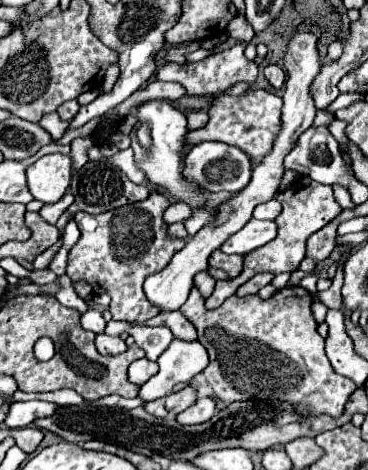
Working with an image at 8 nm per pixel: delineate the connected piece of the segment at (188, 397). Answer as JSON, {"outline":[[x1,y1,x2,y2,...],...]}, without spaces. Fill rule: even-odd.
{"outline":[[186,385,182,391,170,393,170,395,164,399,164,403,166,403,166,409,168,409,172,415,178,415,178,413,182,413,184,409,188,409,196,399,198,399,196,389,194,389,192,385]]}

